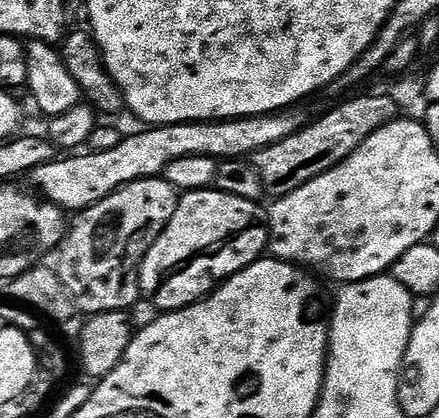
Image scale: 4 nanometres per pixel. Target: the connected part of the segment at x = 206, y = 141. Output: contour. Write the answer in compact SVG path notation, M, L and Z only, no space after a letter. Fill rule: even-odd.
M292 106L281 112L266 112L263 116L242 116L239 120L204 120L194 124L164 124L151 126L147 132L135 132L124 135L123 140L117 146L106 148L103 152L88 151L83 154L67 154L62 158L50 160L48 164L42 164L32 169L29 179L32 180L34 191L38 195L48 199L53 204L71 214L78 214L84 208L91 208L97 202L101 202L109 194L113 194L118 188L124 188L135 180L150 180L164 175L169 162L177 162L177 158L185 156L214 156L220 161L232 158L247 158L260 152L262 148L273 146L285 138L299 132L308 123L309 116L302 112L302 107Z

